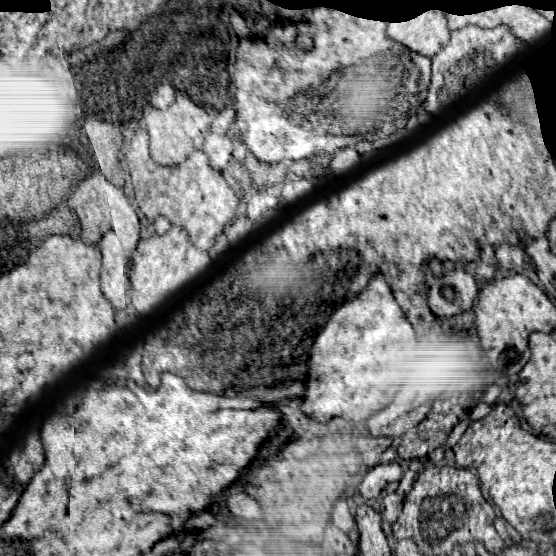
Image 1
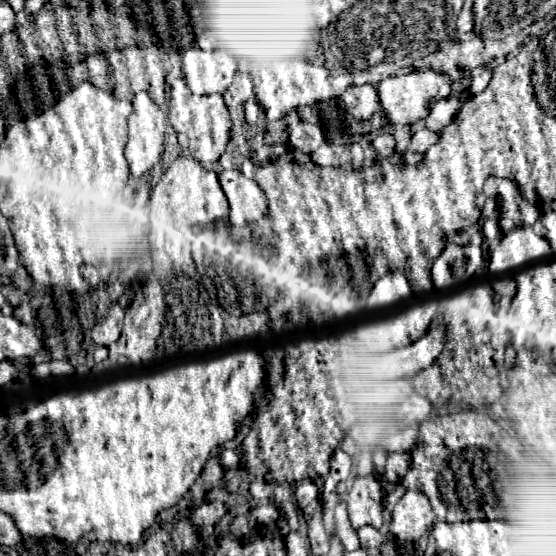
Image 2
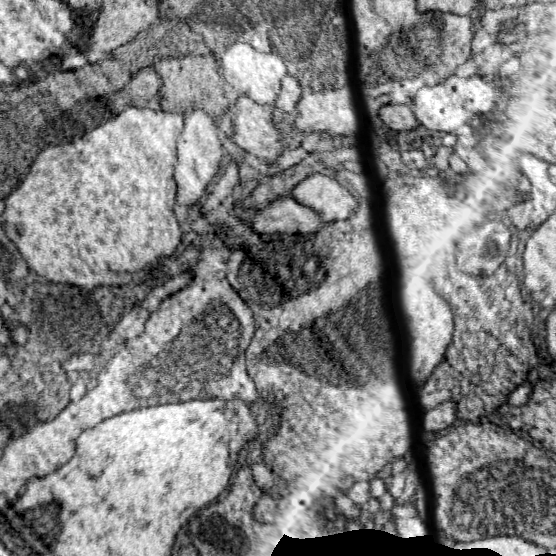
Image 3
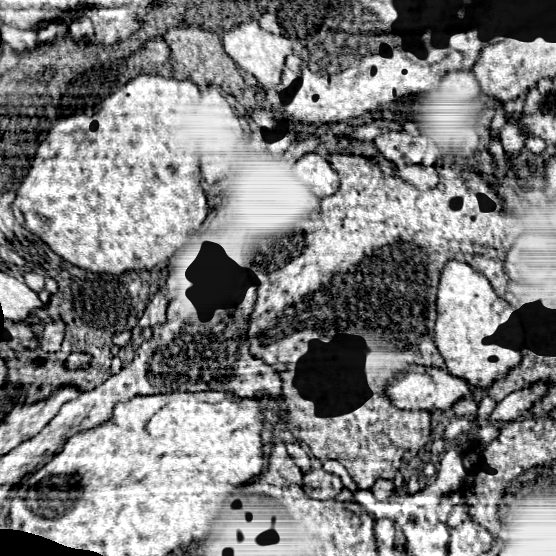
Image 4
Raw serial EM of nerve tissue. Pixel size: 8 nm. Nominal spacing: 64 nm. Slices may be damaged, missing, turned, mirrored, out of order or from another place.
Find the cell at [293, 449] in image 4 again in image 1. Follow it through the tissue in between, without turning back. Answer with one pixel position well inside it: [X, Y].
[243, 506]

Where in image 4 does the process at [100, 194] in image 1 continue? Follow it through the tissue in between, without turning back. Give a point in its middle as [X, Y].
[197, 54]

